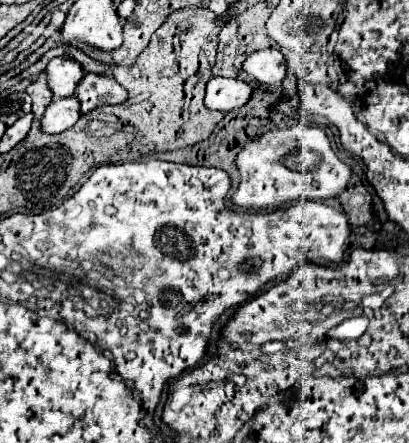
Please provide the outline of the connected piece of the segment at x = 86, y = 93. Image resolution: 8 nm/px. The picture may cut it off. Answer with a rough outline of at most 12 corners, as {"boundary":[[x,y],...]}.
{"boundary":[[86,74],[76,88],[82,114],[122,104],[128,92],[118,82]]}

